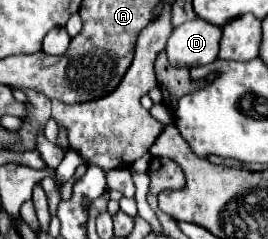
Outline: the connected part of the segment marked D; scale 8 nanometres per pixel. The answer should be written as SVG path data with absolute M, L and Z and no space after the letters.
M203 19L187 21L175 27L167 41L167 57L175 67L207 65L217 59L221 27Z

